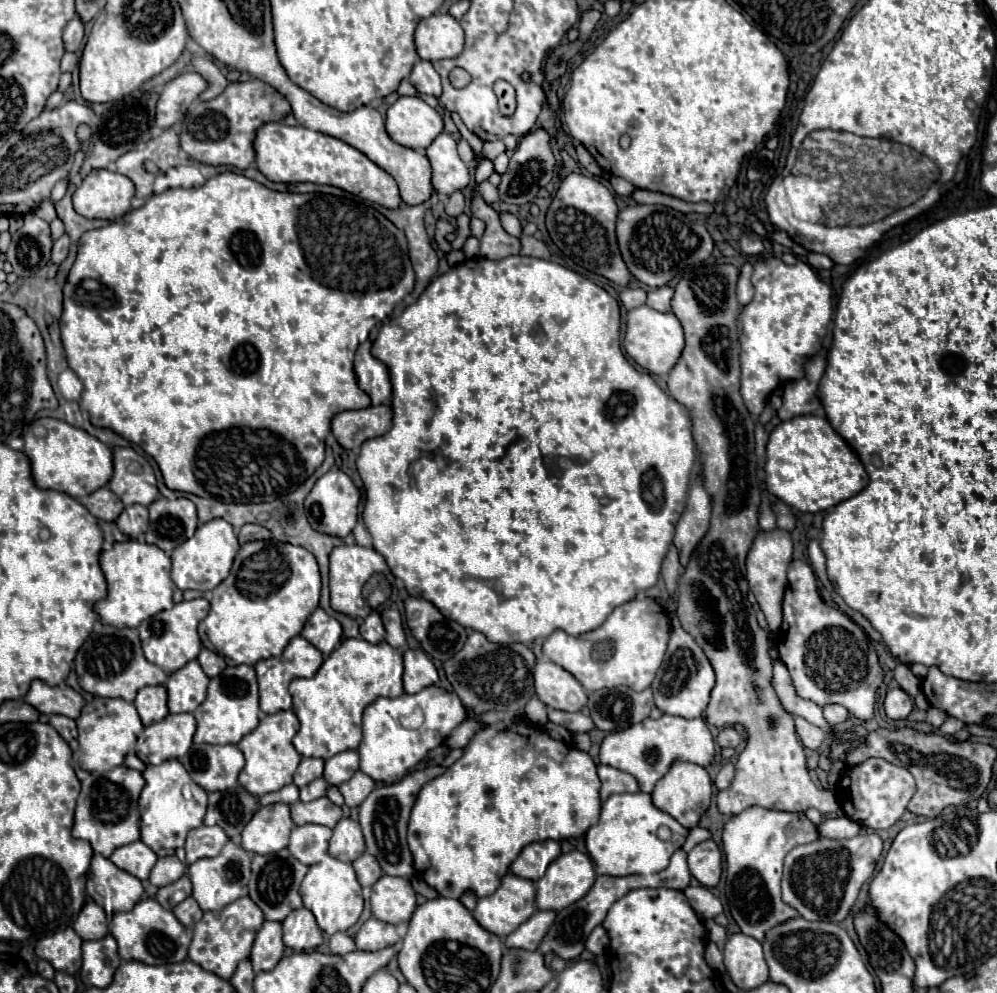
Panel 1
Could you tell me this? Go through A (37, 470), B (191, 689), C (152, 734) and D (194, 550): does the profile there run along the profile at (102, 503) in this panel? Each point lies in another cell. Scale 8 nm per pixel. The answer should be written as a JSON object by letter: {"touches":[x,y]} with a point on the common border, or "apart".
{"A":{"touches":[93,491]},"B":"apart","C":"apart","D":"apart"}

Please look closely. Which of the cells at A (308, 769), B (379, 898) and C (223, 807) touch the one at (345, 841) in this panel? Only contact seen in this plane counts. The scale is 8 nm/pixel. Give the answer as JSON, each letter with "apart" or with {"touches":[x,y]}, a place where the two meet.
{"A":"apart","B":"apart","C":"apart"}

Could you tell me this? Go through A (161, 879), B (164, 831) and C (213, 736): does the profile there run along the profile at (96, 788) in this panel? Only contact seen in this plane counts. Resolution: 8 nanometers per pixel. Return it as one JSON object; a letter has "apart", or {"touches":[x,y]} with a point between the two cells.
{"A":"apart","B":{"touches":[138,807]},"C":"apart"}

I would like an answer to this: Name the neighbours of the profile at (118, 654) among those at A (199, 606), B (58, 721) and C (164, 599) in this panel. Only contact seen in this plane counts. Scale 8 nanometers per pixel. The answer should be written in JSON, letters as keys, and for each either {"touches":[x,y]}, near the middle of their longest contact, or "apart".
{"A":{"touches":[146,657]},"B":"apart","C":{"touches":[116,626]}}

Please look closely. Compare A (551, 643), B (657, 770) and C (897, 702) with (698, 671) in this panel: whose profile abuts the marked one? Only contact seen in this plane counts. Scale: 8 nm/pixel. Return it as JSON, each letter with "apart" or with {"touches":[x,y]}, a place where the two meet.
{"A":{"touches":[665,650]},"B":{"touches":[682,716]},"C":"apart"}

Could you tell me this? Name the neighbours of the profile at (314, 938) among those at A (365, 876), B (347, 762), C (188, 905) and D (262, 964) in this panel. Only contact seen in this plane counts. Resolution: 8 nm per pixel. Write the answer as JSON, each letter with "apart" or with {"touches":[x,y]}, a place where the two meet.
{"A":"apart","B":"apart","C":"apart","D":{"touches":[281,934]}}

